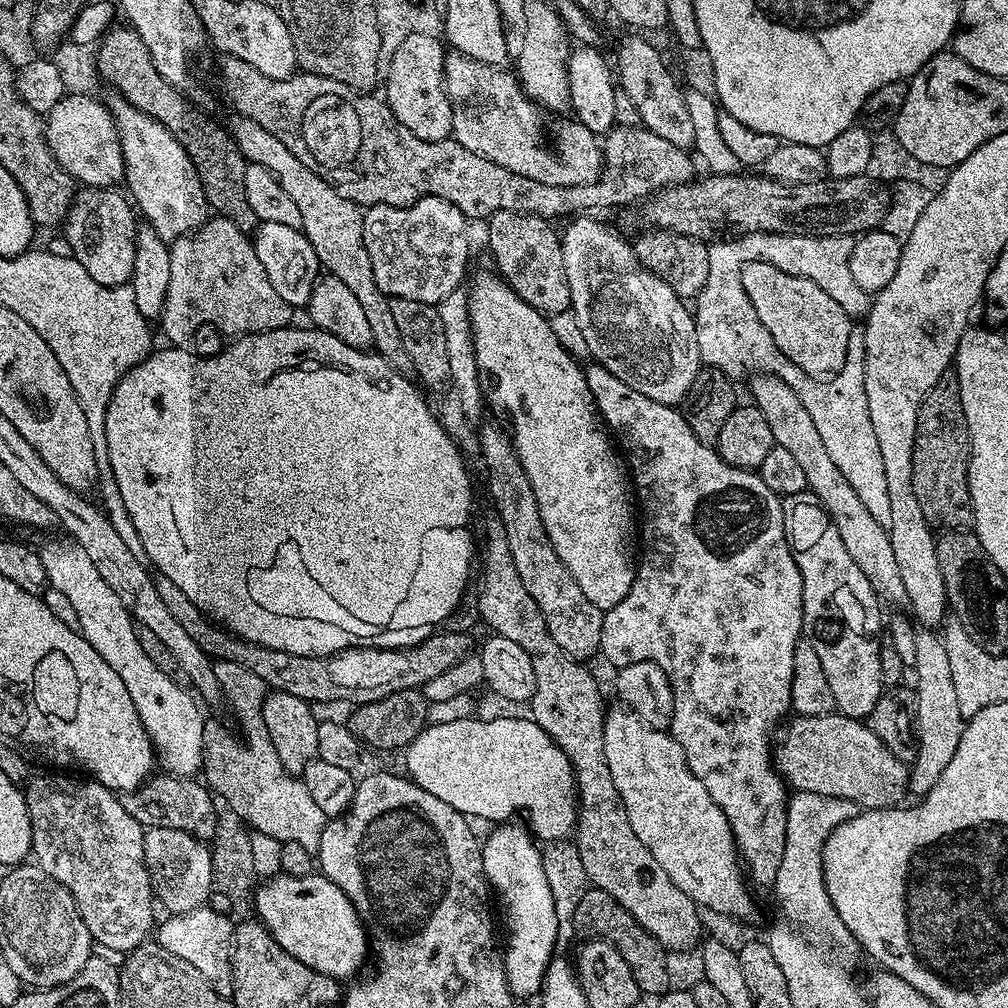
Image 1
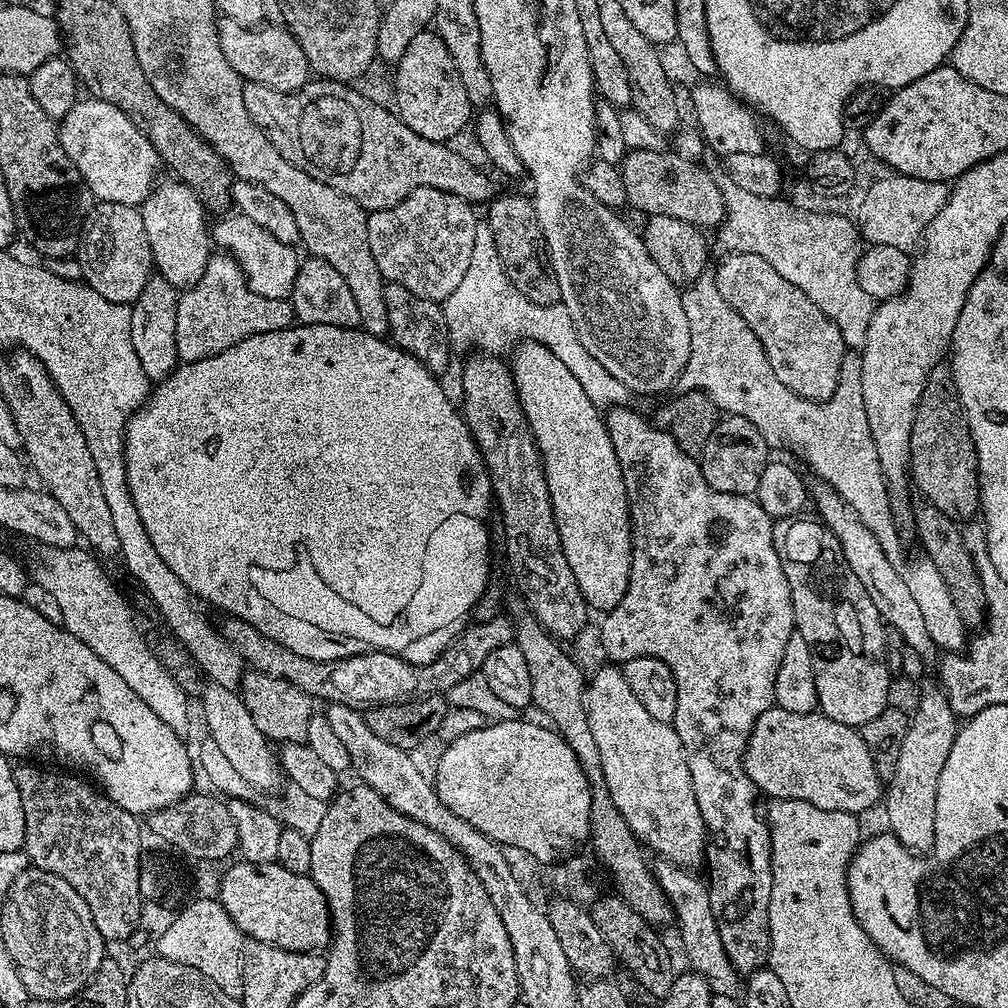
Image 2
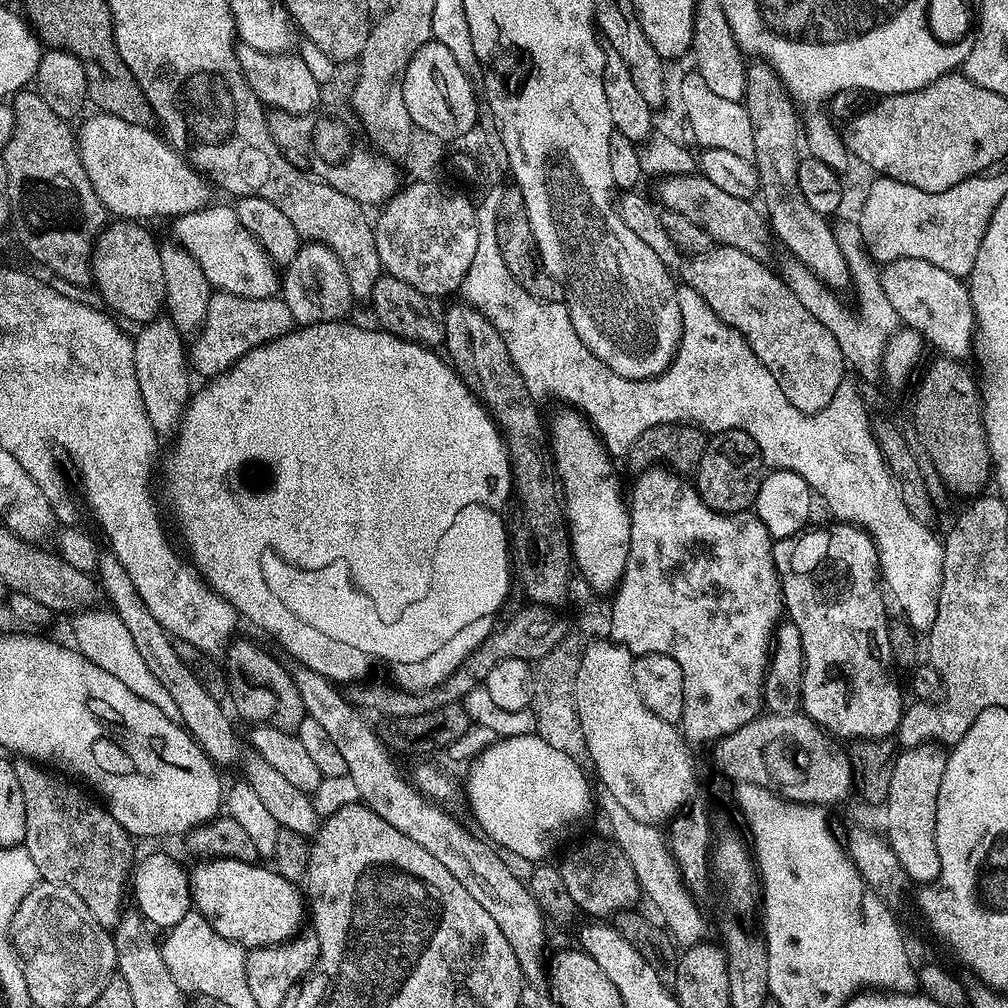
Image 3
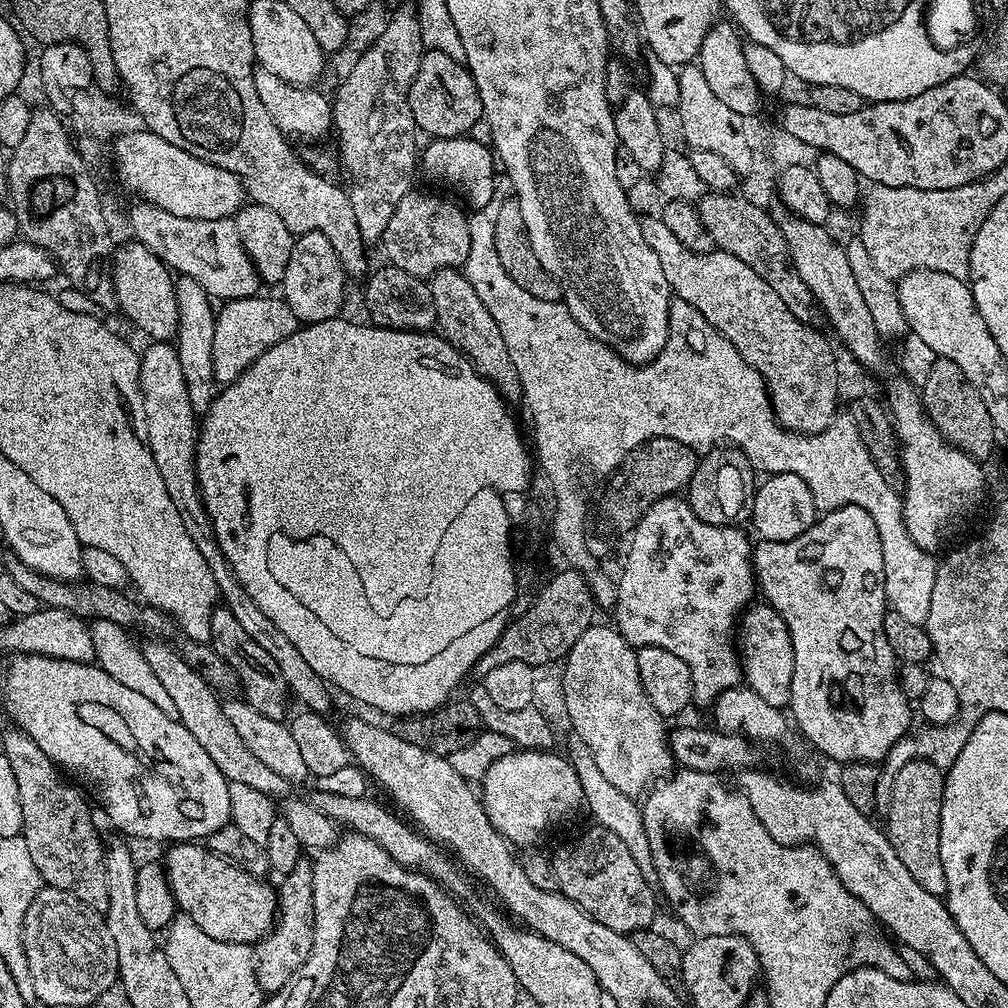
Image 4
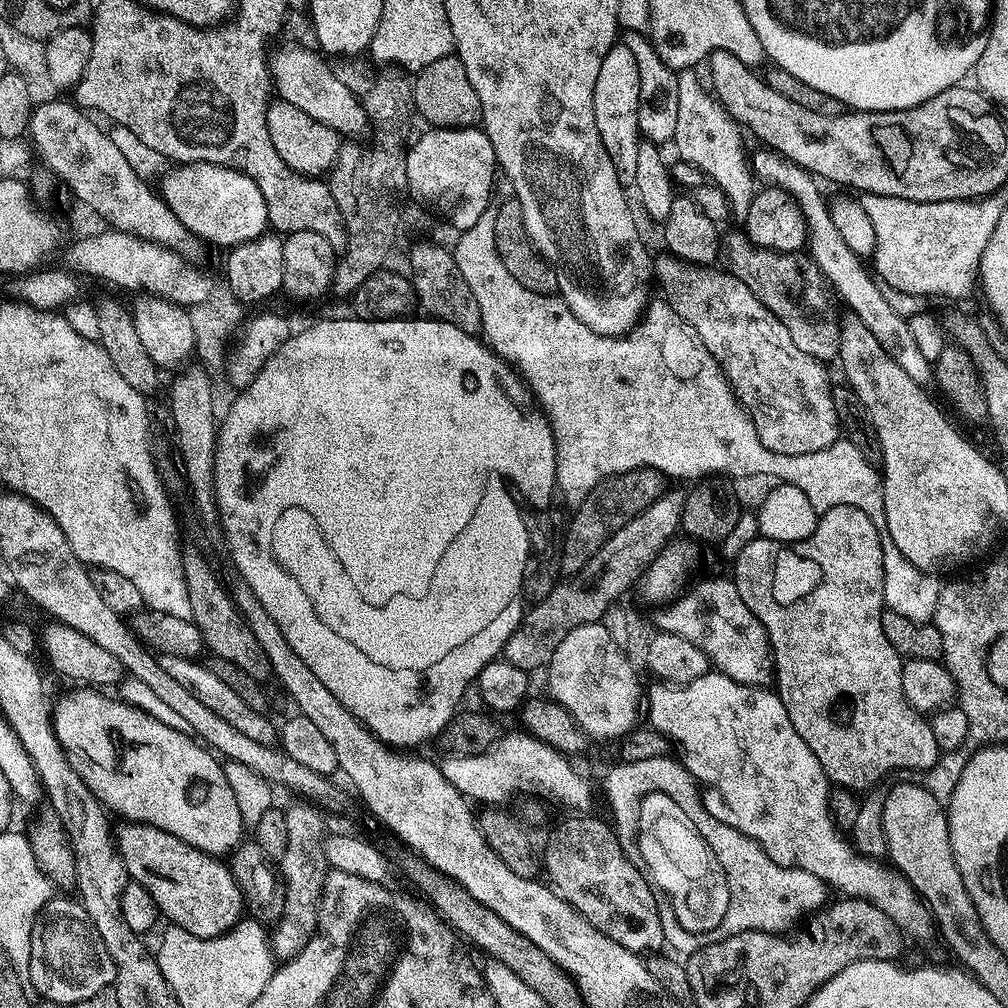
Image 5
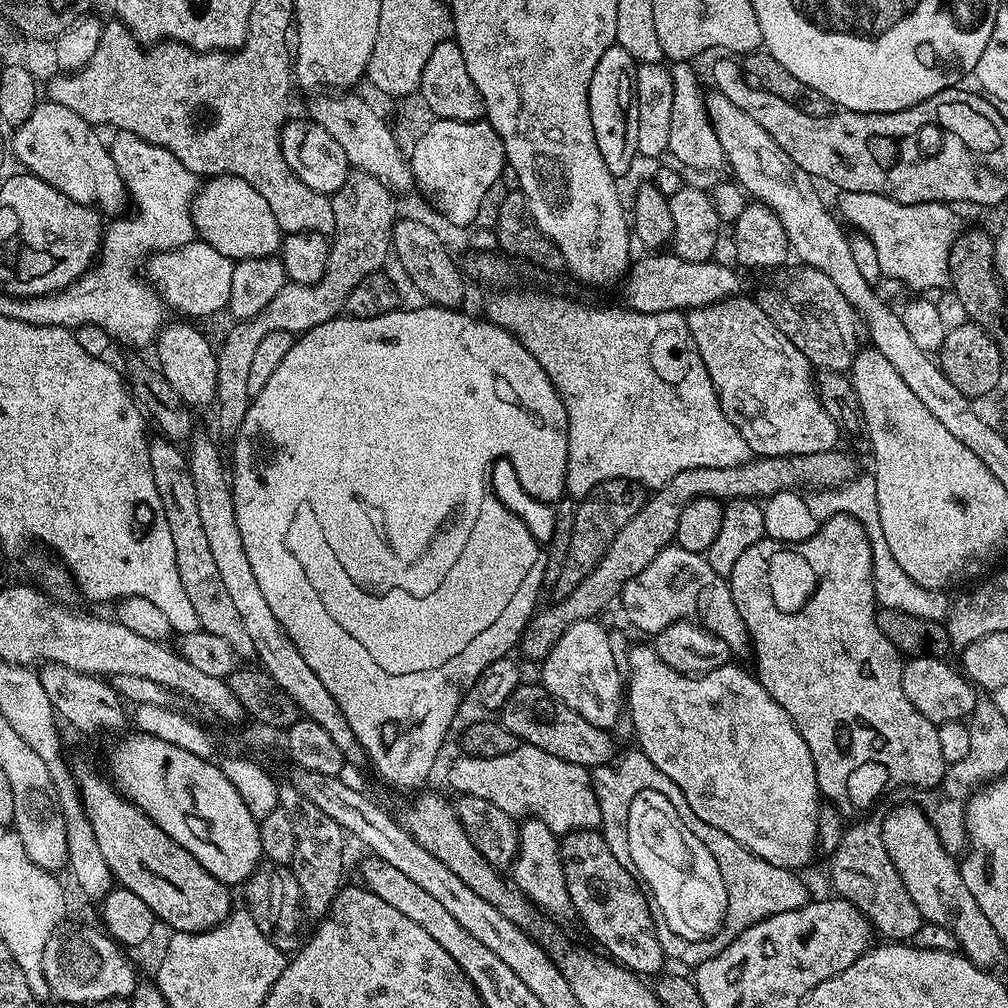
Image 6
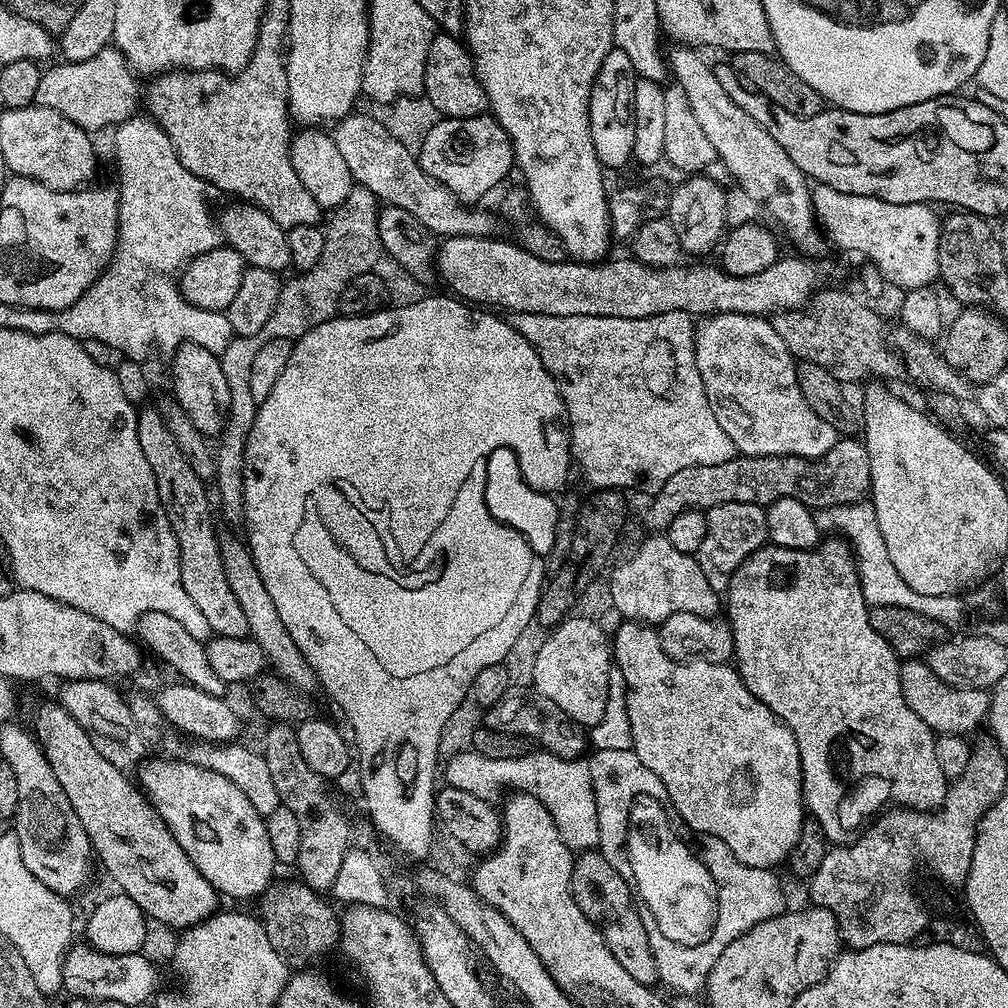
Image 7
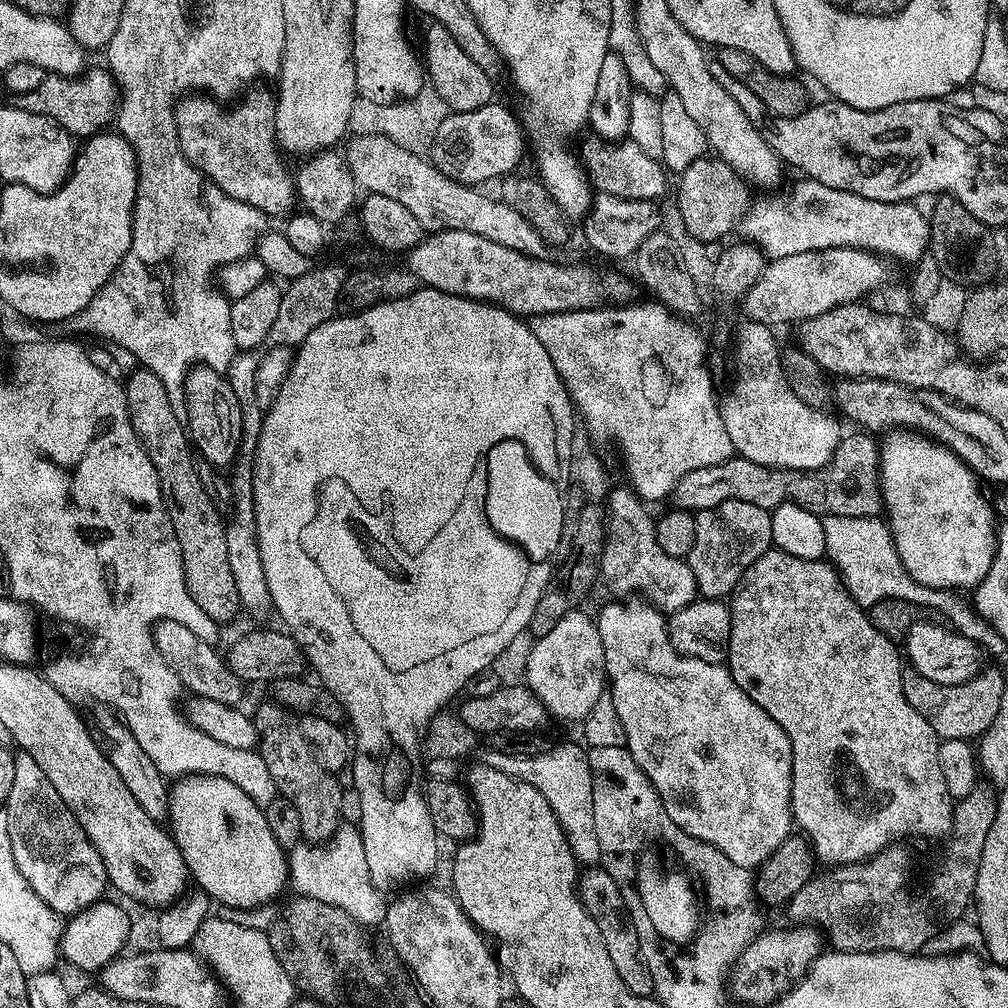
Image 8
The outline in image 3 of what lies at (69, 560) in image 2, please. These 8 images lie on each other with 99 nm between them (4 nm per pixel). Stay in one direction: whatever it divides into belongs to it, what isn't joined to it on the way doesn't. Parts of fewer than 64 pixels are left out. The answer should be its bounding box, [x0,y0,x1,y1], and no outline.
[72,606,179,721]

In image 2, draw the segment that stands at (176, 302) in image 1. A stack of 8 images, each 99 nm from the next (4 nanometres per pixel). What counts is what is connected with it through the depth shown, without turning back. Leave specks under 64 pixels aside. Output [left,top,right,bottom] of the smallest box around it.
[176,254,296,364]

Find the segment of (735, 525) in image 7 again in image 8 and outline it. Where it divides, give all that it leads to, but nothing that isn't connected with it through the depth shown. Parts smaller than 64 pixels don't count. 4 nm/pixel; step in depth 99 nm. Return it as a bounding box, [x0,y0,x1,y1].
[687,500,773,600]

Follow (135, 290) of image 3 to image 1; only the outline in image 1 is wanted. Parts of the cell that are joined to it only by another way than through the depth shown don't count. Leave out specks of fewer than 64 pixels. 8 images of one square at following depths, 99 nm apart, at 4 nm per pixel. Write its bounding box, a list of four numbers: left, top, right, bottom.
[62,187,138,288]

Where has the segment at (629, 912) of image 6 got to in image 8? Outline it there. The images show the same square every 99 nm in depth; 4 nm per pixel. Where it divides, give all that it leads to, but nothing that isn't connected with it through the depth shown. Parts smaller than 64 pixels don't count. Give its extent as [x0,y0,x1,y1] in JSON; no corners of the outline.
[578,866,654,997]

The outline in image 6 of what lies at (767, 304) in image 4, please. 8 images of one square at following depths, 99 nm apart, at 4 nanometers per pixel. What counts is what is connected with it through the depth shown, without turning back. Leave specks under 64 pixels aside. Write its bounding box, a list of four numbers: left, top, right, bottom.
[686,294,841,457]

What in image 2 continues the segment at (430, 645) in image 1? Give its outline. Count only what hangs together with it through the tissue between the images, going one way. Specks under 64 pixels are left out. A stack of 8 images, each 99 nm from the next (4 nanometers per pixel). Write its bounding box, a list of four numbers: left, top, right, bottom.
[218,614,514,710]

